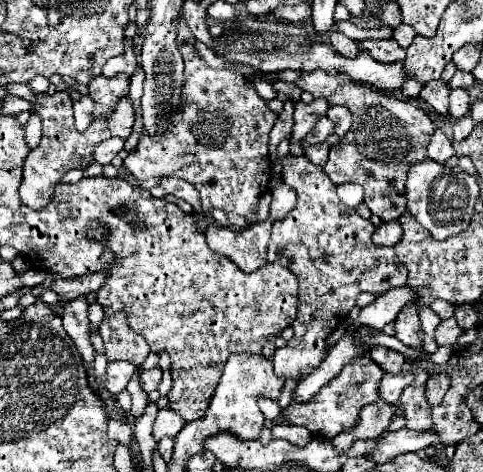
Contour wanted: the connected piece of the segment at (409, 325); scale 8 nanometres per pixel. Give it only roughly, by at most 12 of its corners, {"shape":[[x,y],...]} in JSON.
{"shape":[[413,304],[397,314],[395,336],[419,346],[419,316]]}

